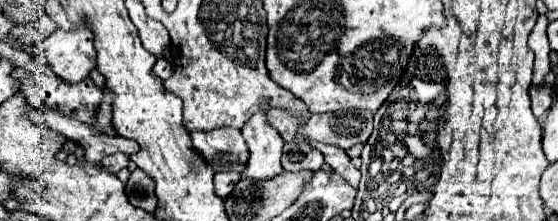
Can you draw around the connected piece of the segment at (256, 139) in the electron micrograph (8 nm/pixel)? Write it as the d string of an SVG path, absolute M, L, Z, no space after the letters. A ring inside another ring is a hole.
M259 110L241 130L243 138L249 148L249 160L241 172L241 178L247 178L251 182L259 180L271 180L271 176L277 176L281 168L281 144L283 138L275 128L271 128L265 120L265 110Z

